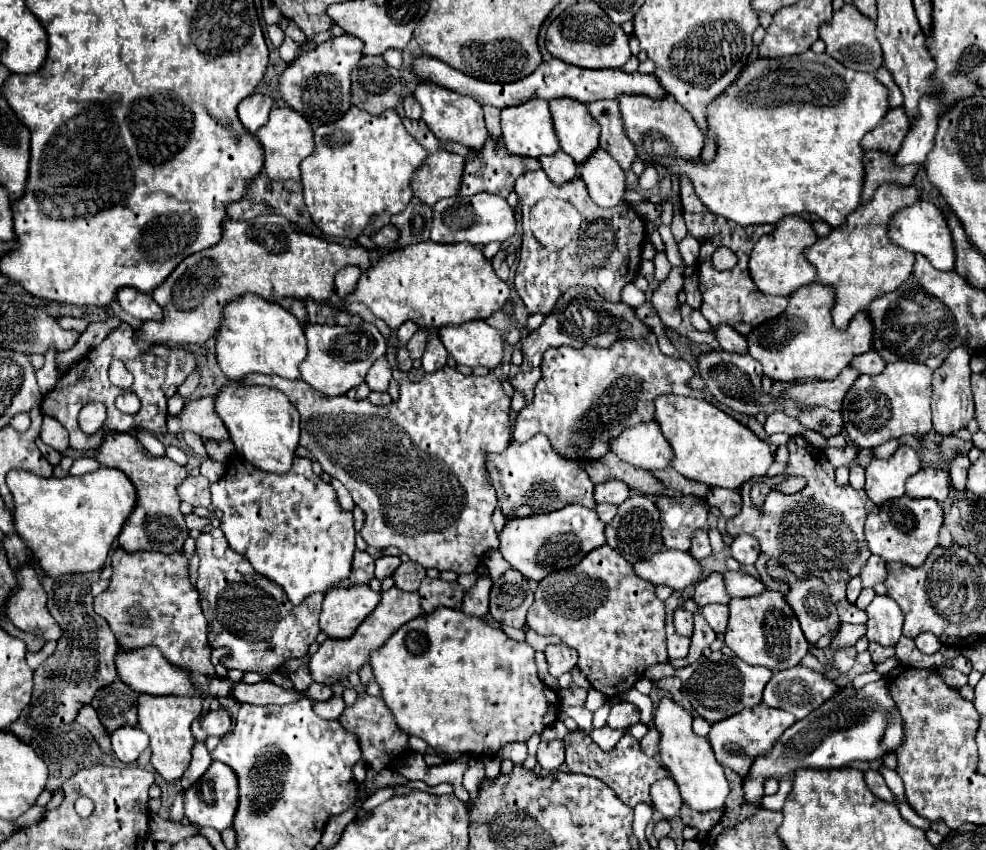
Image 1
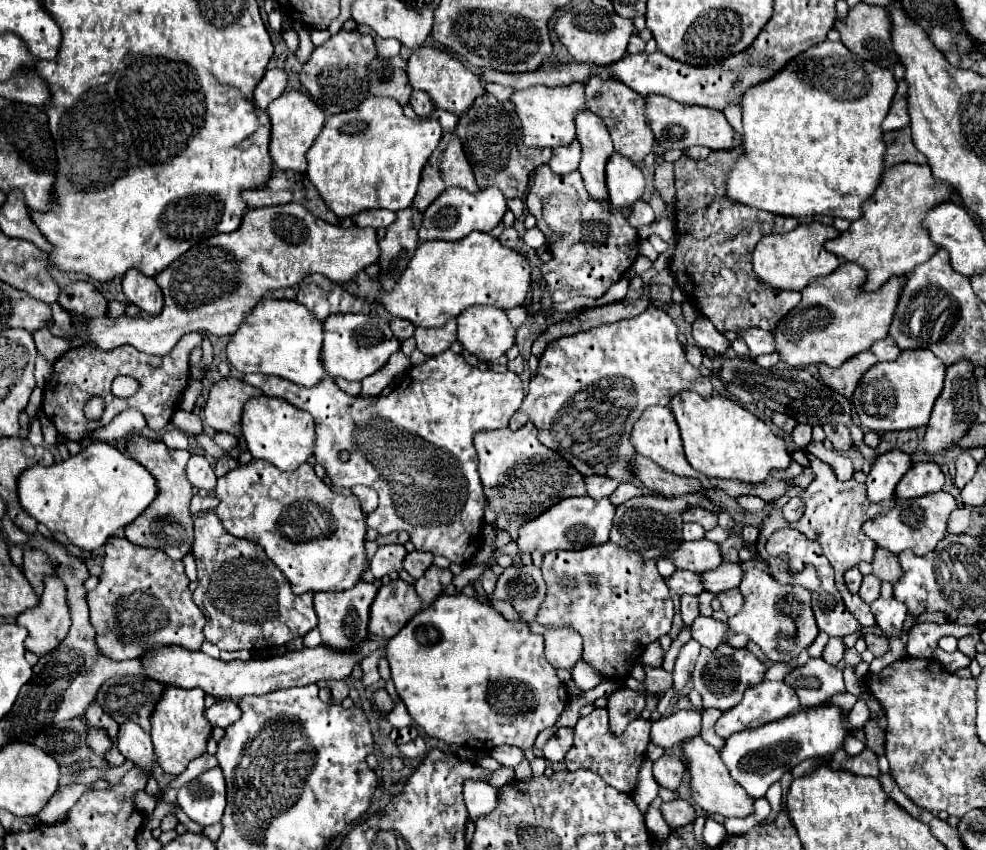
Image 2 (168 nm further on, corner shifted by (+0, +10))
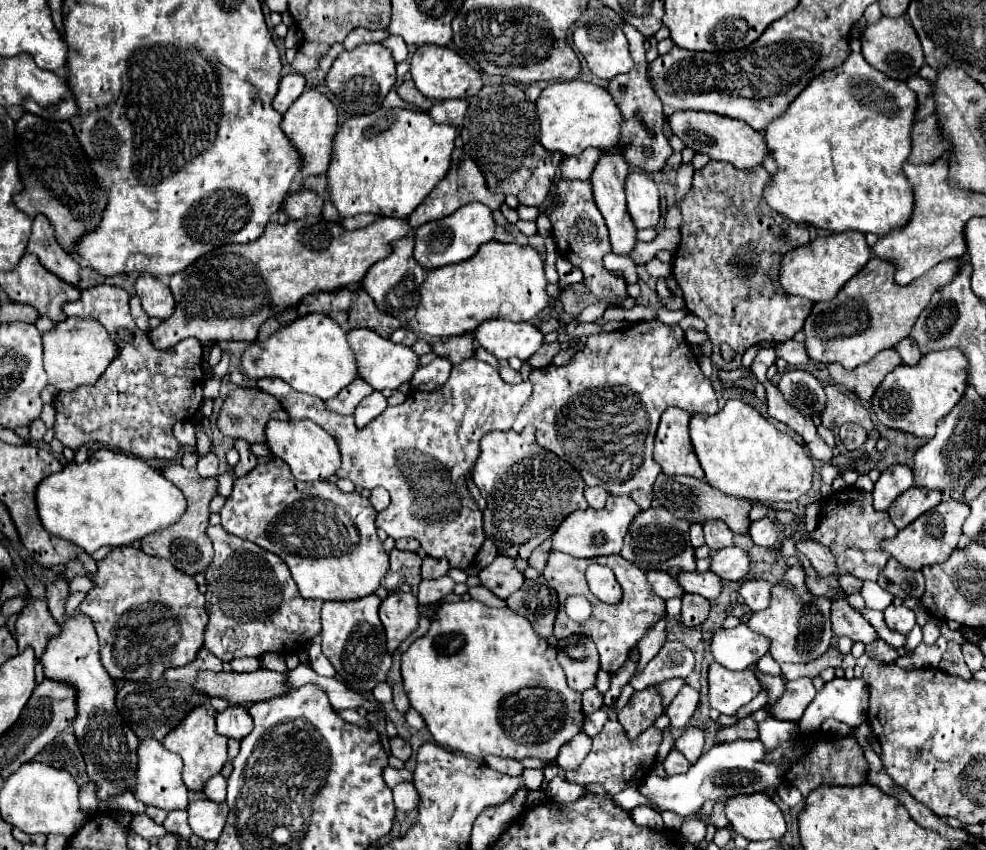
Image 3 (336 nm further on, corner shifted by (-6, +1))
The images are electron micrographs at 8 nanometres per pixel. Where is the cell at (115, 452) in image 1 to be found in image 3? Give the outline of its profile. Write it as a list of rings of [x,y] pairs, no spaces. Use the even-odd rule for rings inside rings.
[[[169,463],[167,467],[161,469],[163,477],[167,477],[171,483],[175,483],[187,499],[187,509],[181,515],[179,521],[175,521],[173,525],[169,525],[167,529],[159,529],[149,533],[147,537],[141,539],[141,551],[153,557],[163,557],[167,561],[171,561],[171,565],[187,575],[197,575],[203,573],[207,569],[207,565],[211,563],[213,557],[213,547],[211,541],[205,535],[207,529],[207,521],[209,521],[209,501],[215,497],[215,487],[217,481],[215,479],[203,479],[199,477],[197,469],[185,469],[181,463]]]

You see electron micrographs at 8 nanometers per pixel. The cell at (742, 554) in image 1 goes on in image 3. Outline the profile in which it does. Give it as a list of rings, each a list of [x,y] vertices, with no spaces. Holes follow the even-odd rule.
[[[763,517],[763,519],[755,521],[755,523],[751,523],[749,535],[751,535],[753,543],[761,545],[761,547],[773,547],[777,543],[777,537],[779,537],[777,525],[775,525],[775,521],[771,517]]]

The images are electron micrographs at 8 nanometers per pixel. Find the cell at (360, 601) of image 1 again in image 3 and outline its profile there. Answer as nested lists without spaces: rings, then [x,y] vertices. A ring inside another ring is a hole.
[[[373,593],[357,601],[325,601],[321,609],[323,655],[331,661],[339,677],[349,687],[359,691],[371,691],[377,683],[385,681],[385,675],[391,667],[391,655],[385,649],[385,631],[377,615],[379,605],[381,599]]]

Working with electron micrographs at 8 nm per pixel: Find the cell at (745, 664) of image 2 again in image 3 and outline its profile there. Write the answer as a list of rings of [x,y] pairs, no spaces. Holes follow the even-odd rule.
[[[719,663],[709,665],[709,703],[719,713],[735,715],[759,691],[759,677],[751,669],[727,671]]]

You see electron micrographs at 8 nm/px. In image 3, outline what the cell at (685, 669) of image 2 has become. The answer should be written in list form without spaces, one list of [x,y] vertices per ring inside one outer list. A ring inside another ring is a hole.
[[[683,685],[683,689],[677,693],[677,697],[667,707],[671,727],[673,729],[683,729],[687,725],[687,721],[691,719],[697,703],[699,703],[699,691],[695,691],[689,685]]]

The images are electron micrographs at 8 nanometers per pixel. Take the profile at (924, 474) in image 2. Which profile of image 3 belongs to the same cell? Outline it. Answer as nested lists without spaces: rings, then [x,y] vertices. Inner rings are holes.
[[[911,487],[907,493],[899,495],[895,503],[889,507],[891,521],[897,529],[907,527],[911,521],[915,521],[921,513],[929,511],[931,507],[939,505],[943,501],[941,491],[927,491],[923,487]]]

